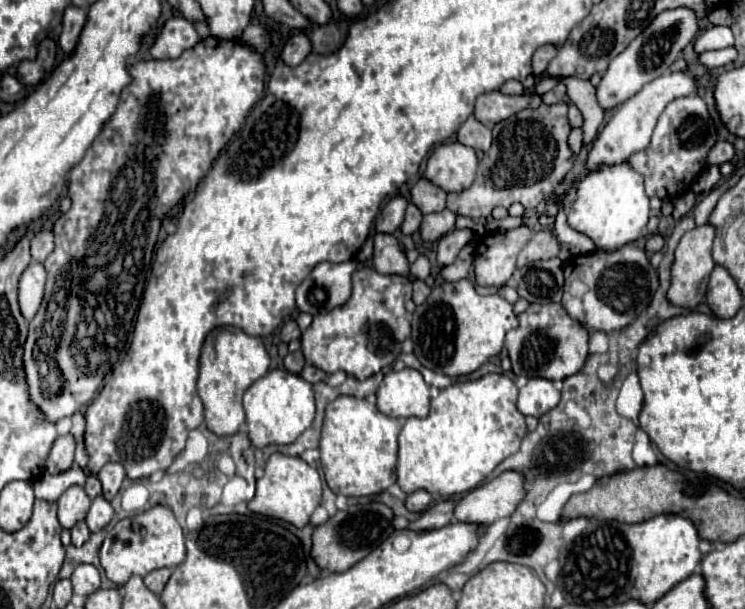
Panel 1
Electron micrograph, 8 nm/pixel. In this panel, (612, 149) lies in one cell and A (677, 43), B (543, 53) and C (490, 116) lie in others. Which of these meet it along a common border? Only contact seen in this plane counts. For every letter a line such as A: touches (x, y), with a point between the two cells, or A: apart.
A: touches (640, 89)
B: apart
C: apart

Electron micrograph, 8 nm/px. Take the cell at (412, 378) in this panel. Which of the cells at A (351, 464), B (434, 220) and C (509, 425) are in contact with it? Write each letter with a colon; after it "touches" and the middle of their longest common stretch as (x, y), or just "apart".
A: touches (385, 414)
B: apart
C: touches (428, 409)

